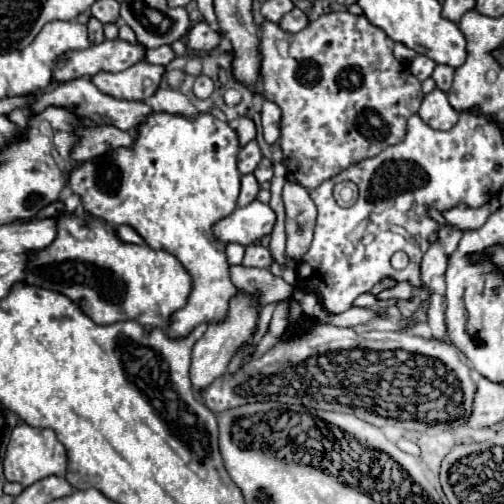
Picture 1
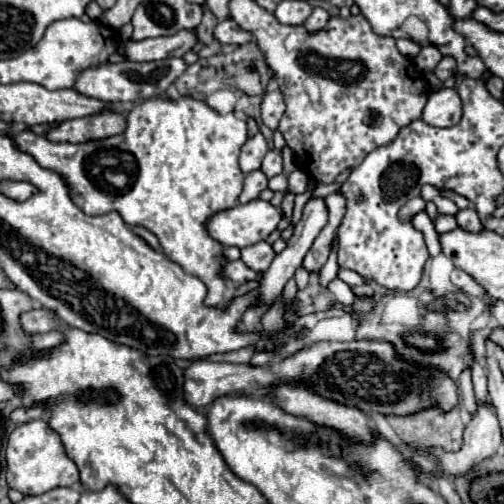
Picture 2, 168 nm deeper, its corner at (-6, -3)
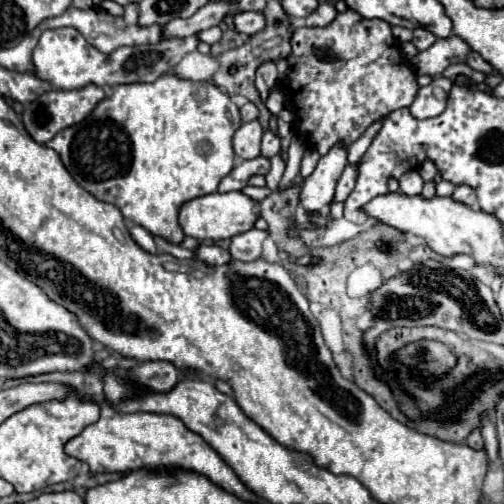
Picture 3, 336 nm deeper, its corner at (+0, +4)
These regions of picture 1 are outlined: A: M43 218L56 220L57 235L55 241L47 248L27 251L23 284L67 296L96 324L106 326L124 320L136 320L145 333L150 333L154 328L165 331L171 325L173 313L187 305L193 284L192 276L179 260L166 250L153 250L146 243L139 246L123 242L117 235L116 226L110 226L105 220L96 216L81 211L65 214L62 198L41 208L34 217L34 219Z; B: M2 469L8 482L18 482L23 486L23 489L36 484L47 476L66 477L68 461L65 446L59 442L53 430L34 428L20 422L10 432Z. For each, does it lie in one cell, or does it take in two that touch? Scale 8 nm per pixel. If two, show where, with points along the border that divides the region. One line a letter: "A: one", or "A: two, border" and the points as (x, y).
A: one
B: one

